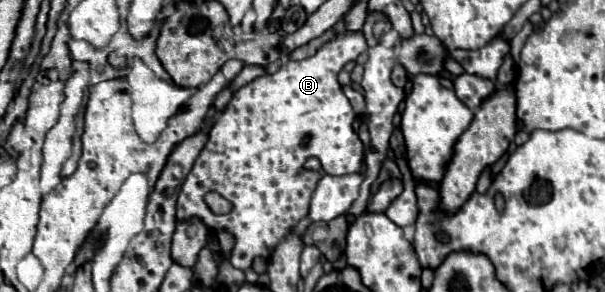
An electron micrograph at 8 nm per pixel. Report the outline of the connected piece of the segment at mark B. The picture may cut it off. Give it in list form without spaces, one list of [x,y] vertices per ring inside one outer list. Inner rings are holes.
[[[361,31],[357,33],[341,33],[329,43],[325,43],[313,57],[307,57],[303,61],[287,61],[281,65],[281,69],[273,75],[263,75],[247,83],[237,91],[237,99],[233,93],[233,99],[225,107],[225,111],[219,115],[217,123],[209,131],[209,141],[201,155],[197,157],[189,177],[183,181],[179,199],[177,199],[177,221],[187,221],[191,217],[201,219],[209,231],[219,233],[227,231],[235,237],[235,247],[231,251],[231,265],[237,269],[249,269],[251,261],[255,257],[269,259],[275,251],[275,247],[293,231],[293,227],[307,217],[311,195],[321,179],[321,173],[303,169],[305,159],[317,157],[323,165],[323,173],[327,175],[347,175],[357,173],[361,169],[365,147],[357,133],[353,131],[355,111],[345,97],[337,75],[339,71],[349,63],[355,61],[361,51],[367,49],[365,37]],[[217,191],[227,201],[233,203],[231,213],[227,215],[215,215],[215,213],[195,213],[205,211],[205,193]]]

